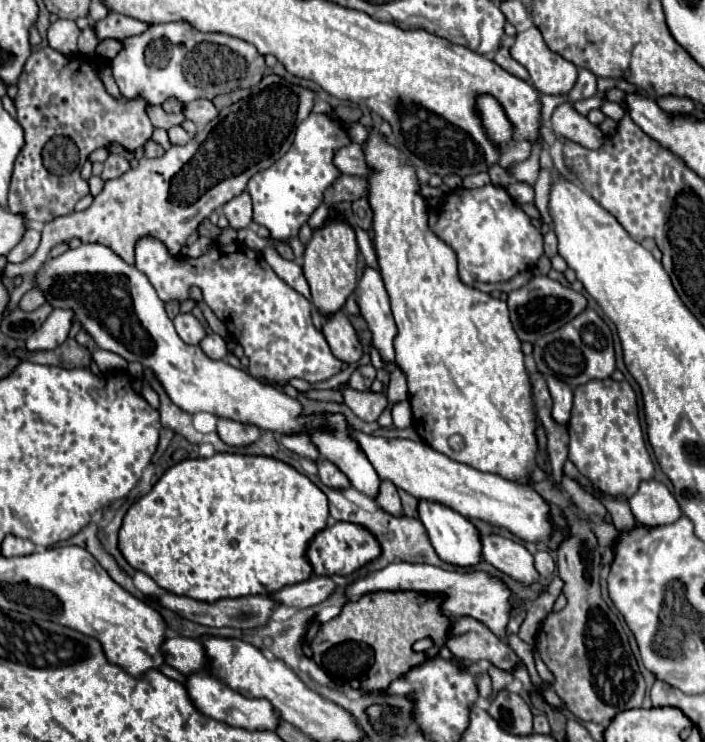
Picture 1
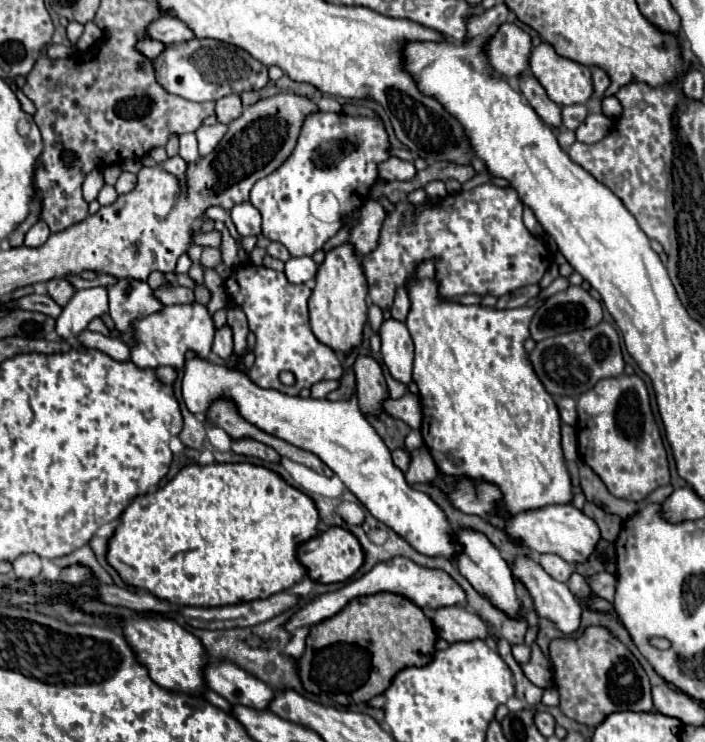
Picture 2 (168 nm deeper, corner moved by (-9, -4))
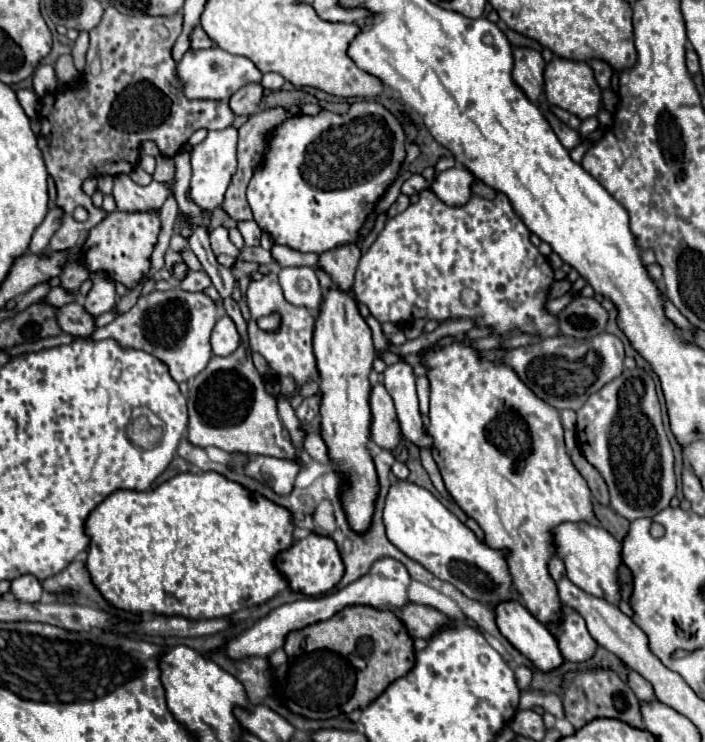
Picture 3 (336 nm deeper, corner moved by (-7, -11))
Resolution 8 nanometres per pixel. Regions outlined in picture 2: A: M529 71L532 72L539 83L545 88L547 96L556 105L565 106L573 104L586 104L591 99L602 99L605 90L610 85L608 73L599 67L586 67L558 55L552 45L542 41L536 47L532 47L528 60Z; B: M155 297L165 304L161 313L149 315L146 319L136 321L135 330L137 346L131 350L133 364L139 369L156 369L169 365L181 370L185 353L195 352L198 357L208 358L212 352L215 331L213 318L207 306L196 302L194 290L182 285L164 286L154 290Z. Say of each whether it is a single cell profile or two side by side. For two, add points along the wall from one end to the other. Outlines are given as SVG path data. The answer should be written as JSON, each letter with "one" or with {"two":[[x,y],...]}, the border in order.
{"A":{"two":[[590,68],[591,83],[592,98]]},"B":{"two":[[195,302],[180,304],[165,306]]}}

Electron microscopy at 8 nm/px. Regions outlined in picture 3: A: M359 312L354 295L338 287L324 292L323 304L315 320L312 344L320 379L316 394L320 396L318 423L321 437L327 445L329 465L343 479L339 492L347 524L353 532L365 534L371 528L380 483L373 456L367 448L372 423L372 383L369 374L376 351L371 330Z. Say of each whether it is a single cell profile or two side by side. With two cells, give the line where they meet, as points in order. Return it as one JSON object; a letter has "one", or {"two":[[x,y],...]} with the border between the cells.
{"A":"one"}

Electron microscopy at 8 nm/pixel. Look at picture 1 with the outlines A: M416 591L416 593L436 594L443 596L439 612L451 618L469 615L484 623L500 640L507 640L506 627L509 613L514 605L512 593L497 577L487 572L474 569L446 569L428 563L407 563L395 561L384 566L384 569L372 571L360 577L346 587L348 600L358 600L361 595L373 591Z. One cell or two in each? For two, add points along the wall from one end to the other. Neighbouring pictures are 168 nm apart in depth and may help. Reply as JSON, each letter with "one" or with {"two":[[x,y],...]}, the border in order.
{"A":"one"}

